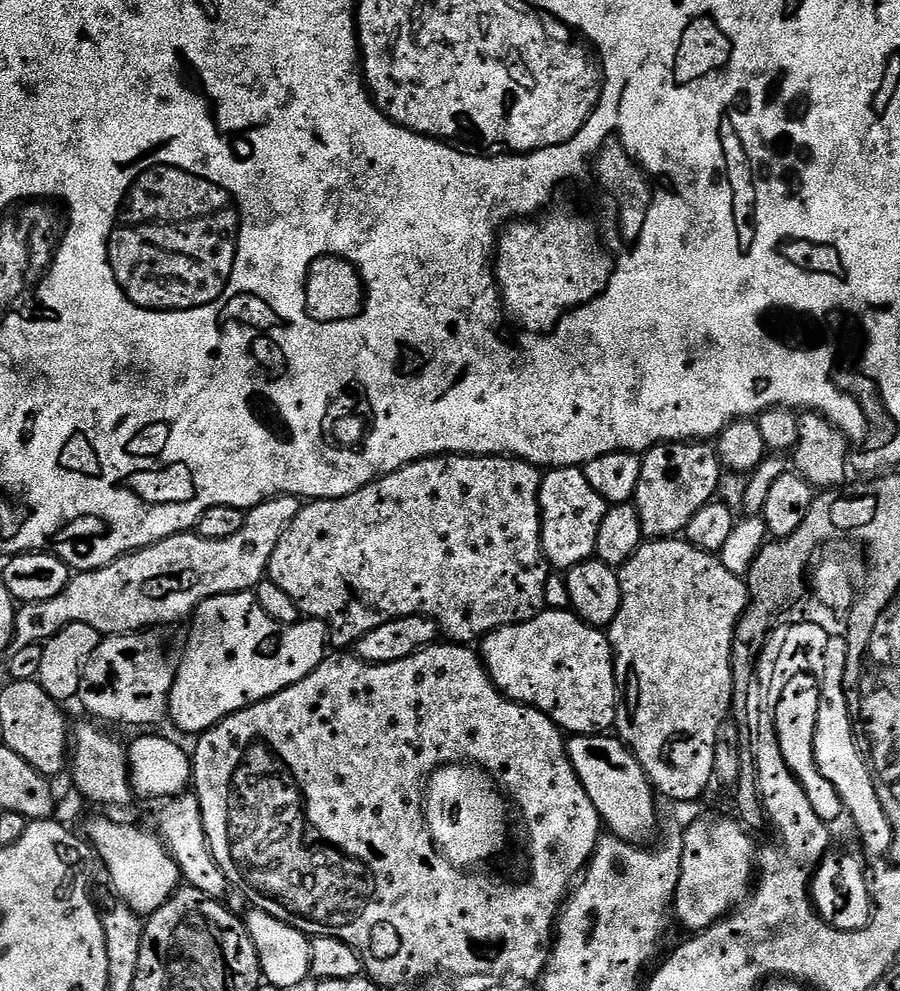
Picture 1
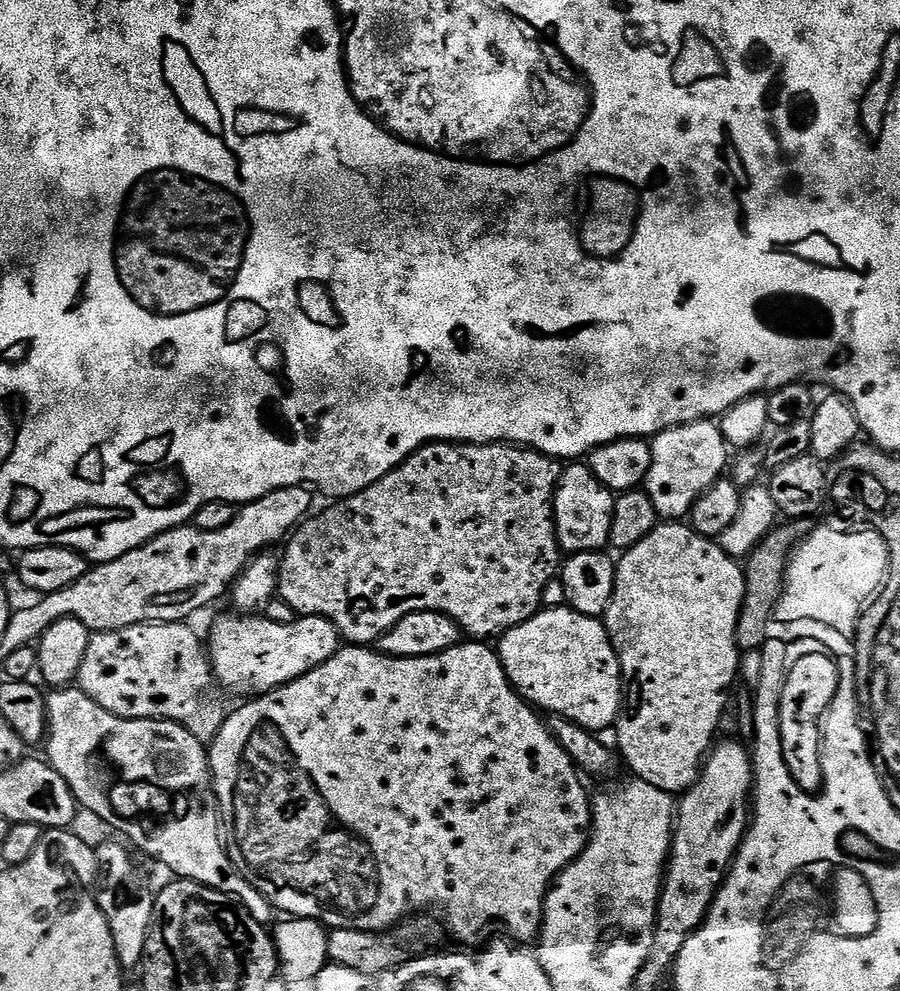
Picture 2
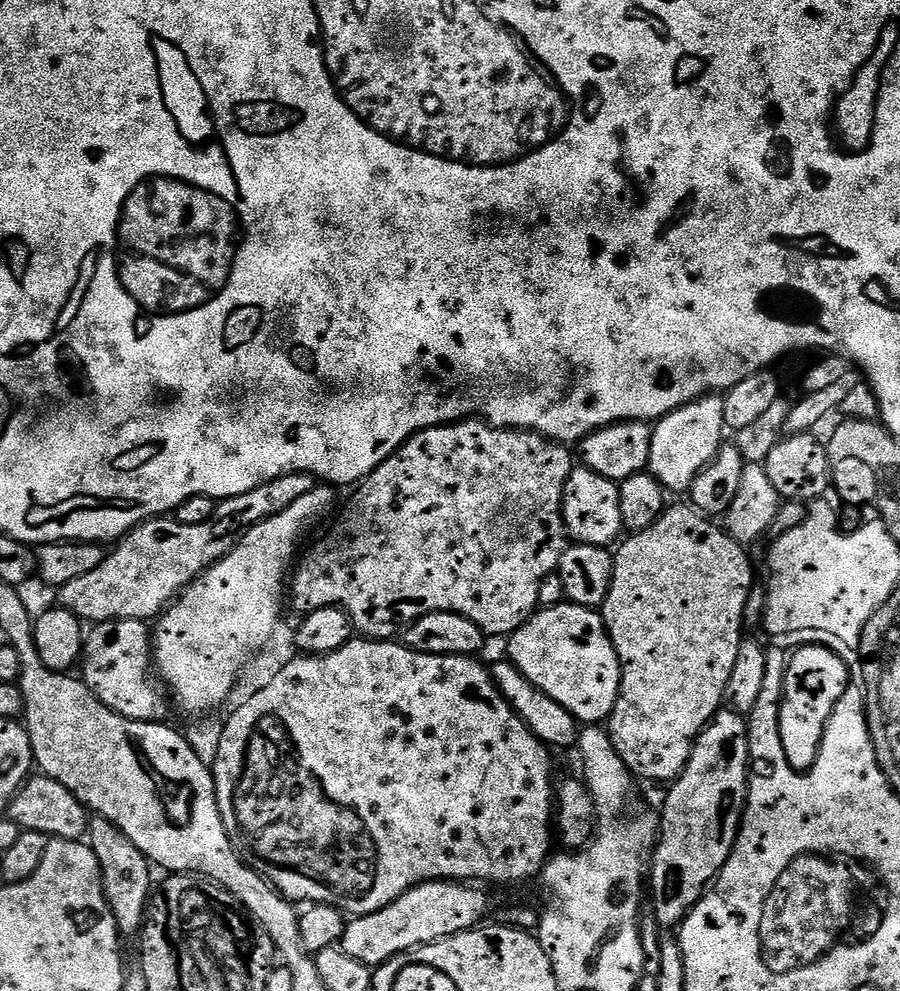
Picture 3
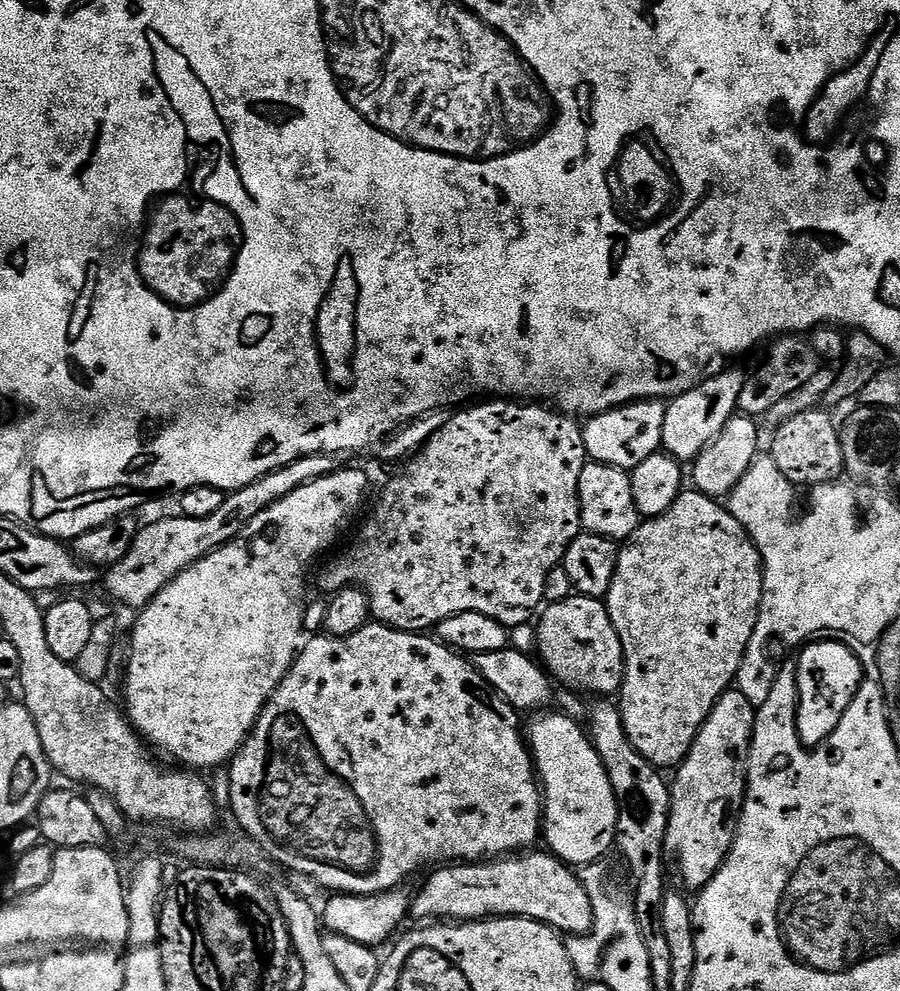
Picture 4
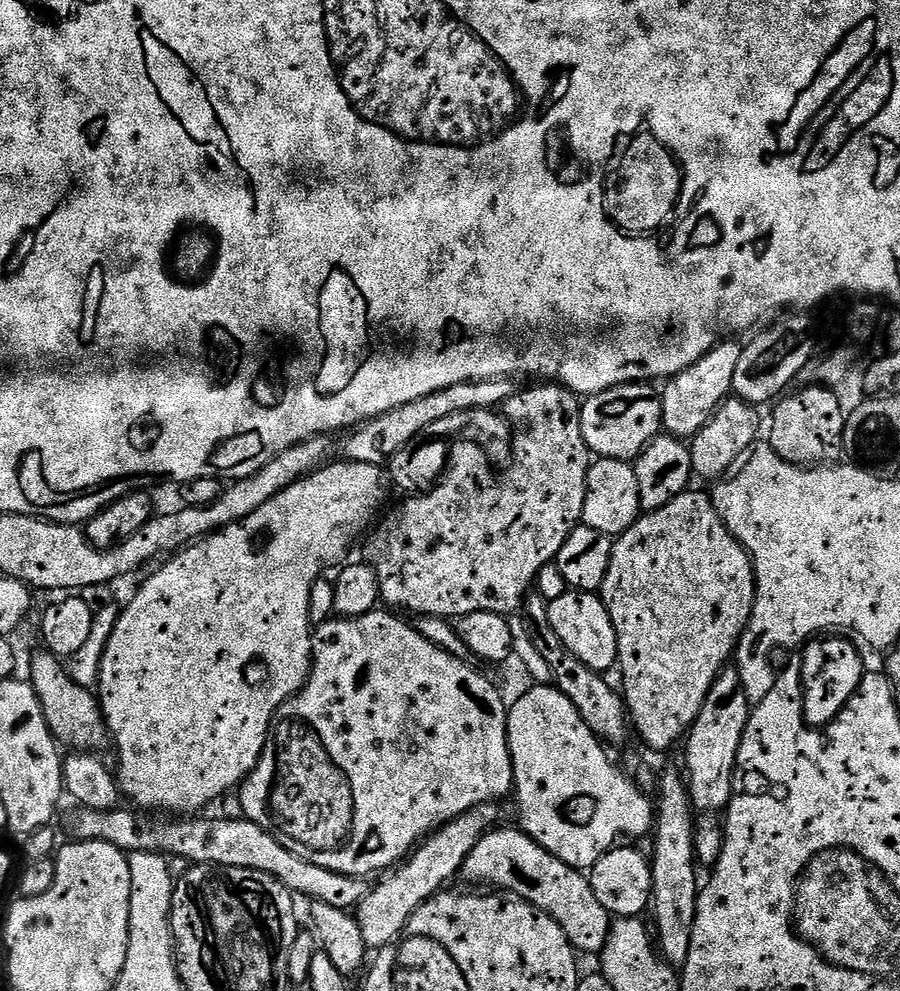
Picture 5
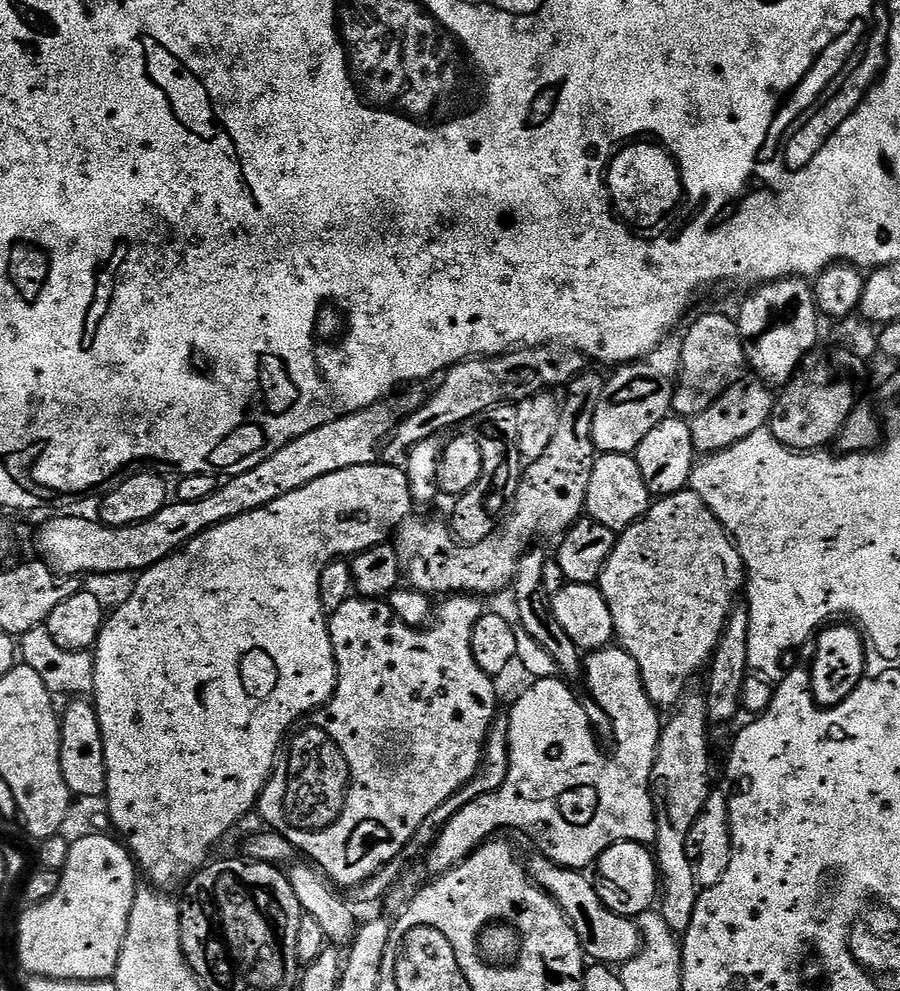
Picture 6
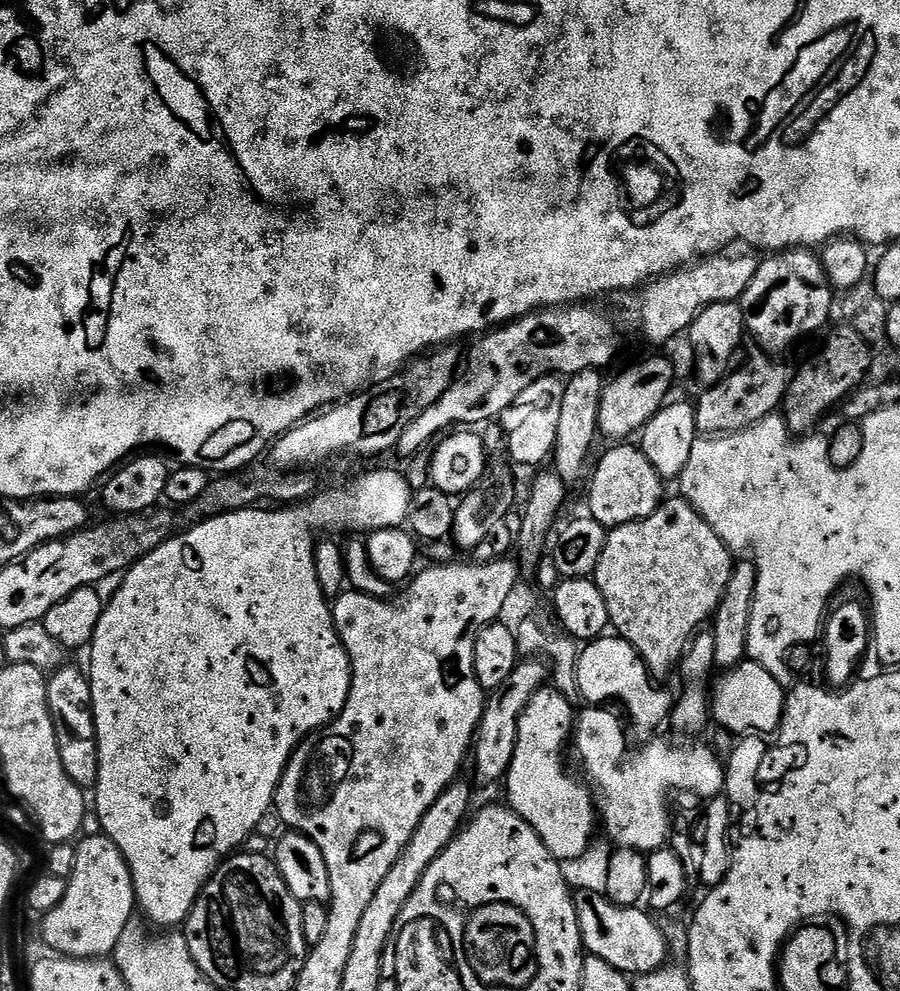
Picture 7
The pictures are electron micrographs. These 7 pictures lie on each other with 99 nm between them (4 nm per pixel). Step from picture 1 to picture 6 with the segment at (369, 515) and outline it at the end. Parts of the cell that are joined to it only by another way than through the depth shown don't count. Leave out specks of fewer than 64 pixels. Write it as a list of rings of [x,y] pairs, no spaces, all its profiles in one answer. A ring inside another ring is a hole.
[[[581,374],[572,381],[568,397],[560,405],[560,425],[546,452],[523,469],[510,515],[492,536],[480,544],[465,546],[454,538],[447,523],[423,520],[413,515],[394,536],[394,547],[400,559],[401,573],[413,589],[429,598],[447,598],[453,594],[475,594],[489,598],[495,592],[511,589],[518,562],[543,536],[556,536],[568,531],[585,511],[586,490],[597,458],[592,437],[594,410],[600,397],[601,377]]]

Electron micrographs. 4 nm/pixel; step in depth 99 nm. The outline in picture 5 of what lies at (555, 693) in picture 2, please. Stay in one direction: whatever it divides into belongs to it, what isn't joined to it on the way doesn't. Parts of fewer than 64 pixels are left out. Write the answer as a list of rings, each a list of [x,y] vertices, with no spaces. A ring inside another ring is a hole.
[[[567,590],[560,598],[547,603],[550,614],[550,626],[554,626],[554,634],[562,640],[562,646],[570,650],[590,670],[601,674],[615,669],[618,664],[618,638],[614,630],[614,622],[606,610],[603,599],[595,592],[578,592]]]

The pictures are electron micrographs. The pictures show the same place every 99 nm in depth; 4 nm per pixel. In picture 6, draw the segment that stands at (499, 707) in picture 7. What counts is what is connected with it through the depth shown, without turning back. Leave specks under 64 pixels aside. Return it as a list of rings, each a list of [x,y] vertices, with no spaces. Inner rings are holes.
[[[500,714],[492,721],[492,728],[488,731],[488,737],[484,743],[484,756],[480,759],[480,765],[474,774],[474,778],[462,785],[450,798],[446,798],[446,802],[442,802],[442,806],[438,806],[438,810],[426,814],[426,822],[422,822],[422,826],[418,826],[418,830],[414,830],[410,842],[406,842],[404,849],[394,858],[390,858],[390,862],[386,862],[386,866],[382,866],[371,878],[357,884],[354,895],[364,904],[372,904],[375,900],[382,899],[403,876],[404,871],[408,868],[408,863],[411,860],[418,859],[420,854],[422,856],[431,849],[432,845],[436,843],[436,839],[440,837],[440,831],[450,822],[450,818],[454,818],[454,814],[458,814],[458,810],[470,806],[470,802],[474,802],[491,792],[497,792],[502,786],[502,782],[506,782],[506,774],[509,770],[510,738],[508,737],[508,717]]]

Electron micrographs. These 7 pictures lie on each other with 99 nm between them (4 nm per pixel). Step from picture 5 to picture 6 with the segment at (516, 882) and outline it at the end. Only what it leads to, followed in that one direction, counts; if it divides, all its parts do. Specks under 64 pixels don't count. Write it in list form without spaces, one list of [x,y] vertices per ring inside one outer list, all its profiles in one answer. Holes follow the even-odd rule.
[[[536,854],[526,867],[532,883],[544,889],[556,899],[556,904],[566,914],[580,939],[580,946],[589,961],[605,966],[619,966],[634,958],[642,947],[640,925],[635,919],[628,919],[612,913],[602,902],[597,892],[597,885],[587,880],[583,871],[575,868],[563,868],[553,860]]]

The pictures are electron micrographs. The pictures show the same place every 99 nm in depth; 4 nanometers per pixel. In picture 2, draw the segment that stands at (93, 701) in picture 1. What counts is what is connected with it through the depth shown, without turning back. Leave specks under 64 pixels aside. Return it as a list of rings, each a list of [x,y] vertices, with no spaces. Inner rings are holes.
[[[185,621],[93,633],[76,682],[92,701],[116,717],[174,721],[205,746],[211,745],[224,725],[225,708],[208,700],[208,690],[214,686],[211,661],[201,636]]]

